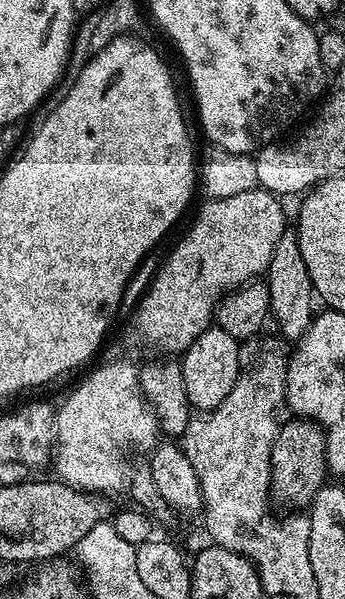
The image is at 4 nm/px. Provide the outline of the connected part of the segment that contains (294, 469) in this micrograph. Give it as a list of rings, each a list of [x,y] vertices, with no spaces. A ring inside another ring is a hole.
[[[291,418],[288,424],[280,423],[271,451],[271,486],[277,493],[278,499],[280,496],[291,504],[310,505],[328,480],[325,429],[314,420],[306,418]]]

